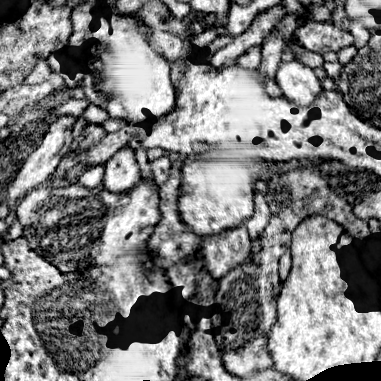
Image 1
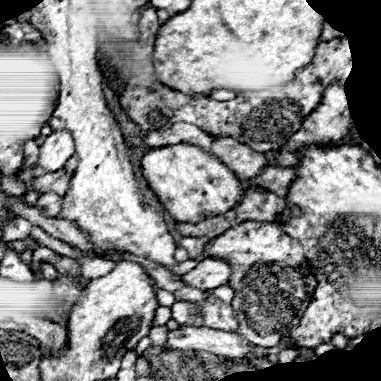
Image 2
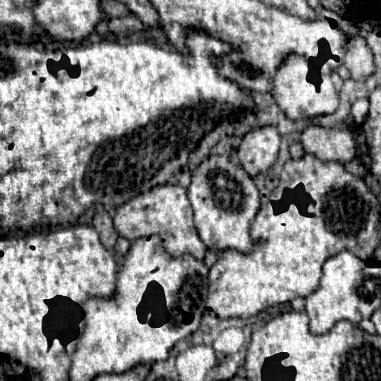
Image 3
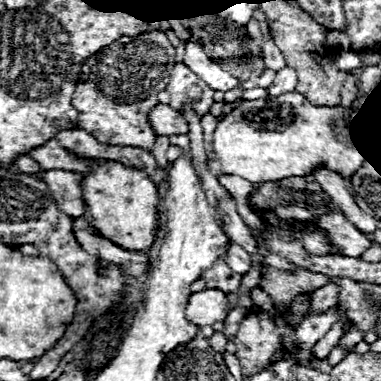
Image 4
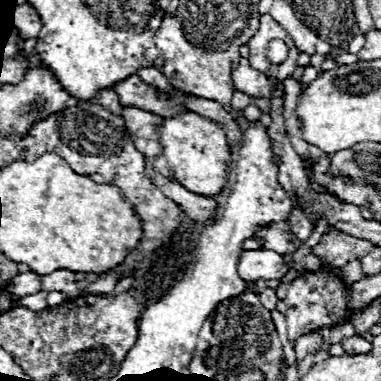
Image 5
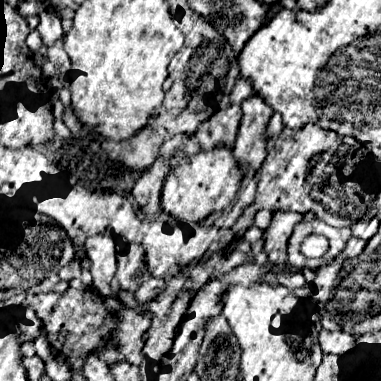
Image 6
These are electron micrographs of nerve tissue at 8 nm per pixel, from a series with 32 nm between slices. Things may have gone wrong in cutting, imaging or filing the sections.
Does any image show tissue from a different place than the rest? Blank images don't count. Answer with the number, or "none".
3

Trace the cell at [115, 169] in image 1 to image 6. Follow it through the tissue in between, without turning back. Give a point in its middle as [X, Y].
[276, 237]

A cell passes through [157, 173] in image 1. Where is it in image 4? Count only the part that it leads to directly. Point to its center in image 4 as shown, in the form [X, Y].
[162, 143]

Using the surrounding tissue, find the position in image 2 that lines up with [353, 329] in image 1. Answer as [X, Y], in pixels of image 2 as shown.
[257, 10]

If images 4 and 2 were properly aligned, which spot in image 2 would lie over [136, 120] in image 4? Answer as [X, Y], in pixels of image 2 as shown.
[233, 257]

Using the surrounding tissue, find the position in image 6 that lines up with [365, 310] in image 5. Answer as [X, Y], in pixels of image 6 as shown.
[70, 369]

